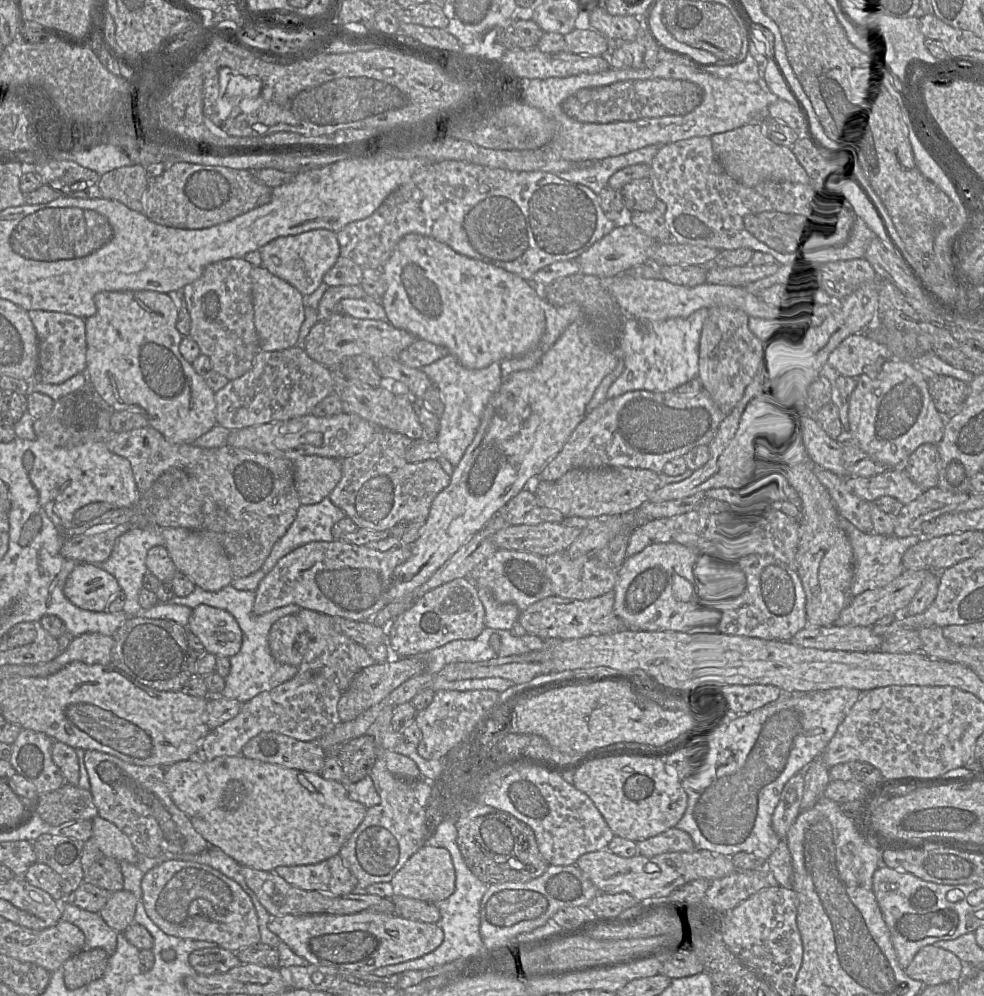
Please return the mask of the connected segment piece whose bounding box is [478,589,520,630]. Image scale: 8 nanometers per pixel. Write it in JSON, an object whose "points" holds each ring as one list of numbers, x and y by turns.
{"points":[[478,589,485,609,485,626,493,629,511,630,518,622,520,611,514,604,501,604,487,590]]}

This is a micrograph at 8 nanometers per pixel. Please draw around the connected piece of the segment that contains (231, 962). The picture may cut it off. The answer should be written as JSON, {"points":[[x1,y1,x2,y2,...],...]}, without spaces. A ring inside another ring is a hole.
{"points":[[202,948,189,956,190,965,198,974,213,975,229,971,240,964,235,952,221,948]]}

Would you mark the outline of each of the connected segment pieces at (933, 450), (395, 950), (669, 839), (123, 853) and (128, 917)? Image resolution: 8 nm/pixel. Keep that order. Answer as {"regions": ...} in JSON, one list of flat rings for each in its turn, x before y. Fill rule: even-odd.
{"regions":[[[922,444,901,465,909,478,923,491,937,486,939,455,937,445]],[[370,911,348,915,278,916,271,918,268,927,296,955,310,964,350,974,371,974,383,966,423,957,436,950,444,940,444,932,438,923]],[[677,827,636,843,639,854,648,858,664,853,693,852,696,850,690,835]],[[99,815,91,821,92,838,105,856,118,862,137,863,139,855,129,838,121,830]],[[127,890,113,892,101,909,100,916,117,933,123,932,134,923,137,902,137,898]]]}

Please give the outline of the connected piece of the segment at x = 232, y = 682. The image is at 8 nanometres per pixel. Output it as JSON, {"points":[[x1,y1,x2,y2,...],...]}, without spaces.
{"points":[[196,586,191,594,186,597,177,597,167,602,184,605,192,610,199,605,208,605,230,613,237,621,242,631,242,645,237,654,229,657,230,672,225,678,225,687,221,696,227,699,236,699,245,703,258,694,269,691,280,684,291,680,297,673,297,667,277,662,269,648,268,634,272,625,283,616,294,615,301,609,298,605,289,604,276,608,268,613,256,615,253,611,256,594,254,591,241,591,226,586,219,591,209,592]]}

